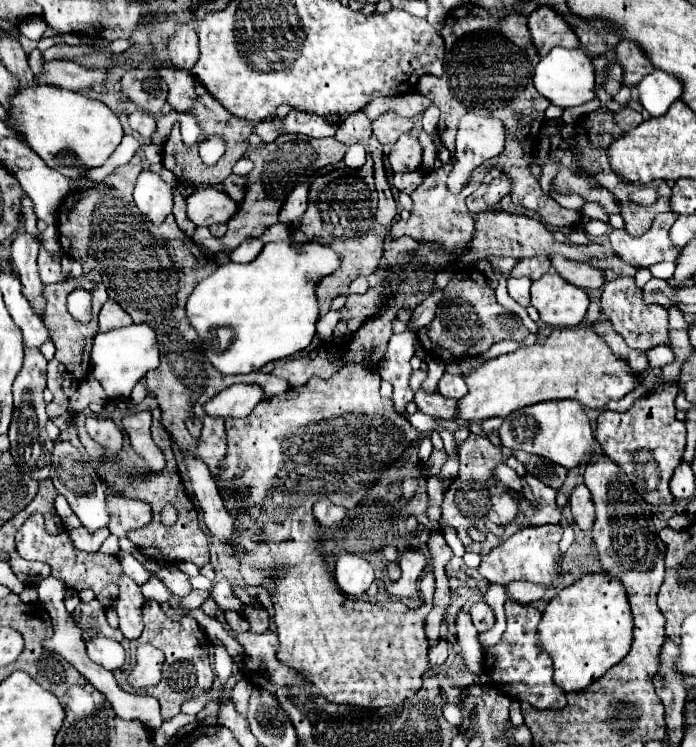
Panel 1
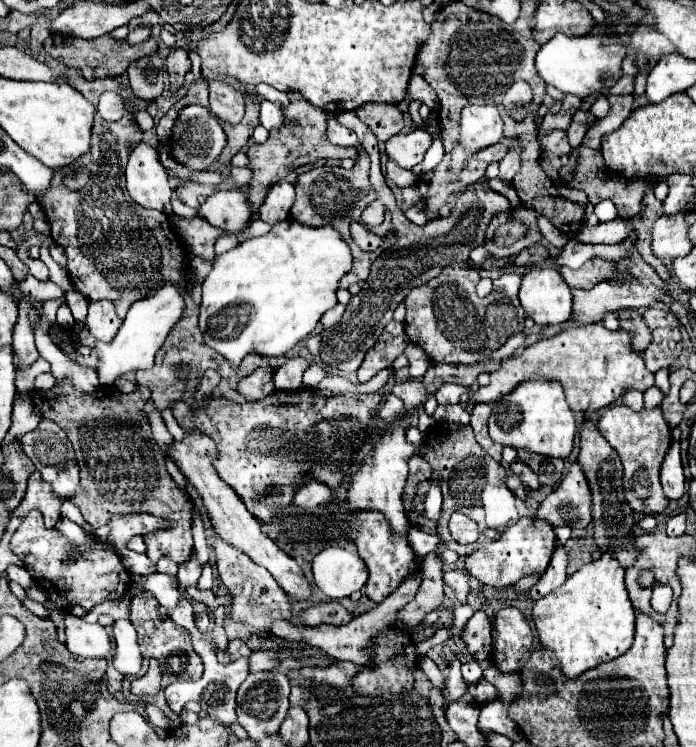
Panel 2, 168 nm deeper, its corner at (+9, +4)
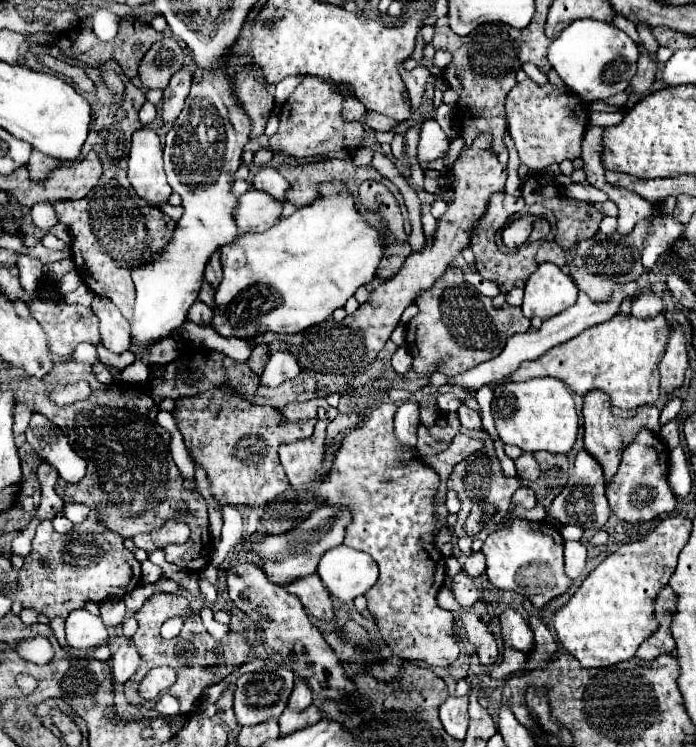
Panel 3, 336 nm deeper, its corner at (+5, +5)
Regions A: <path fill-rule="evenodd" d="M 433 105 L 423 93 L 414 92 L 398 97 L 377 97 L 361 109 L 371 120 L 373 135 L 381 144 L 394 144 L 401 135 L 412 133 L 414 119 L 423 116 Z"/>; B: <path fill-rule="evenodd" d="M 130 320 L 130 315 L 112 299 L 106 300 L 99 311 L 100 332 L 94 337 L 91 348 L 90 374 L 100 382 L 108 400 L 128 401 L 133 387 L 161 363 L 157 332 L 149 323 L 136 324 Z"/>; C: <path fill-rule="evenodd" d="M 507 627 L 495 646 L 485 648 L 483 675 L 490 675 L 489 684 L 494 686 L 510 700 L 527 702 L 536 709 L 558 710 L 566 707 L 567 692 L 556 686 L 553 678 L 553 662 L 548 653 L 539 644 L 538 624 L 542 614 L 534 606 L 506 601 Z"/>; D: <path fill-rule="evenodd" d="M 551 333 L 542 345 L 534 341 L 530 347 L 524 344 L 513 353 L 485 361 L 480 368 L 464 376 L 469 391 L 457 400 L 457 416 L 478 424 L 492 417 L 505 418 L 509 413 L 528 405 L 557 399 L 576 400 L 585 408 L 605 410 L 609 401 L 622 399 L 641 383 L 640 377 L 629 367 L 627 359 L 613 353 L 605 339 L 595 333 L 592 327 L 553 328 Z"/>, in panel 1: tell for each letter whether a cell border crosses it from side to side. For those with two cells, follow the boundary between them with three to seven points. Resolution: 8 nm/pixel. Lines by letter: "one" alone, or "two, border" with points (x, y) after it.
A: two, border (413, 119), (400, 115), (395, 111), (384, 111), (371, 120)
B: two, border (130, 322), (125, 326), (100, 332)
C: one
D: one

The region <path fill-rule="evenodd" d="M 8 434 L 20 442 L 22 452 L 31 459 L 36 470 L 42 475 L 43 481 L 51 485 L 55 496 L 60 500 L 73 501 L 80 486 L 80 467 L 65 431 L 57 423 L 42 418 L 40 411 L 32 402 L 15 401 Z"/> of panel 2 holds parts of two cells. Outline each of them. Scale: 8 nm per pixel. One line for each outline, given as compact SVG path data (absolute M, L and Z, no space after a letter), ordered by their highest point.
M15 401L12 407L12 422L8 434L19 441L22 435L37 428L41 418L40 411L32 402Z
M41 418L37 428L22 435L19 442L22 452L31 459L36 470L42 475L43 481L51 485L55 496L60 500L73 501L80 486L80 467L77 464L72 443L65 431L57 423L47 418Z

